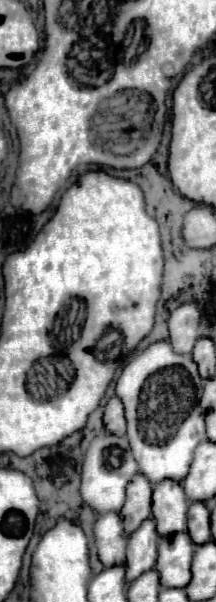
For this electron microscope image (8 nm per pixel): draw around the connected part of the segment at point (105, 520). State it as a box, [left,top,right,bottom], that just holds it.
[94,512,128,568]

